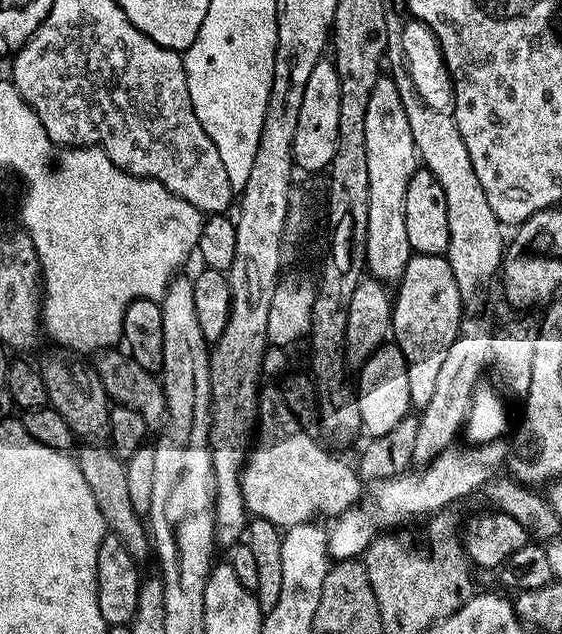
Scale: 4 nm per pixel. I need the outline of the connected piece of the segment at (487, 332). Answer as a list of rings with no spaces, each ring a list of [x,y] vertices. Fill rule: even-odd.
[[[479,317],[462,319],[461,330],[457,333],[455,342],[451,342],[451,350],[447,350],[447,359],[440,368],[435,385],[435,394],[427,406],[420,409],[418,420],[419,435],[415,438],[414,461],[428,462],[450,447],[456,436],[462,435],[465,422],[472,406],[472,392],[476,384],[483,379],[484,368],[489,364],[491,346],[493,345],[494,329]]]

